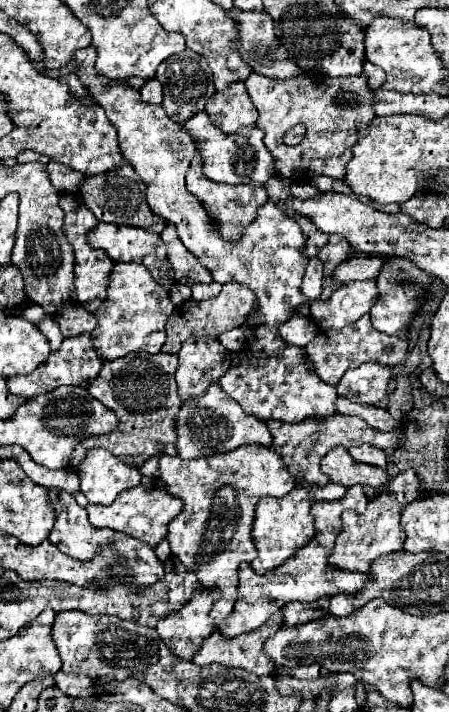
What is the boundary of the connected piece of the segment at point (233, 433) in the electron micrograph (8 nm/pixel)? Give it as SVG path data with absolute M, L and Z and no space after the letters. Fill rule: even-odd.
M214 383L202 397L184 401L180 407L180 413L176 417L176 449L182 459L198 459L198 457L208 457L216 453L226 453L234 451L238 445L244 443L258 443L264 447L272 447L272 437L264 421L258 421L258 417L248 415L242 411L242 407L232 399L222 393L220 385Z

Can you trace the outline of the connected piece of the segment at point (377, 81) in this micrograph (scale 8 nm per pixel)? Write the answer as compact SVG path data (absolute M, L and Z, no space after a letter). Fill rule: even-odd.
M364 63L364 75L366 75L366 79L368 79L368 87L370 89L378 89L378 87L382 87L382 83L384 83L384 73L382 73L382 69L378 69L376 65L372 65L372 63Z

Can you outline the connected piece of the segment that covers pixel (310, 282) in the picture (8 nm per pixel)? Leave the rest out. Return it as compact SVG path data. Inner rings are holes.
M312 257L308 261L306 275L302 281L302 295L308 301L314 301L314 299L318 299L320 293L322 293L322 263L318 261L318 257Z

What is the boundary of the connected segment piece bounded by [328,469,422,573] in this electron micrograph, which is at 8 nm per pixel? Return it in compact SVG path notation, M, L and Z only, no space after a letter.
M412 469L408 471L400 471L394 481L388 485L386 491L382 491L382 495L378 495L374 501L368 503L366 513L356 515L352 511L344 511L342 513L342 533L336 537L336 547L334 553L328 557L328 565L330 567L338 567L342 571L356 571L356 573L368 573L370 565L374 559L400 551L402 543L404 543L404 533L400 527L400 511L406 503L414 501L416 495L420 493L420 483L418 477Z

